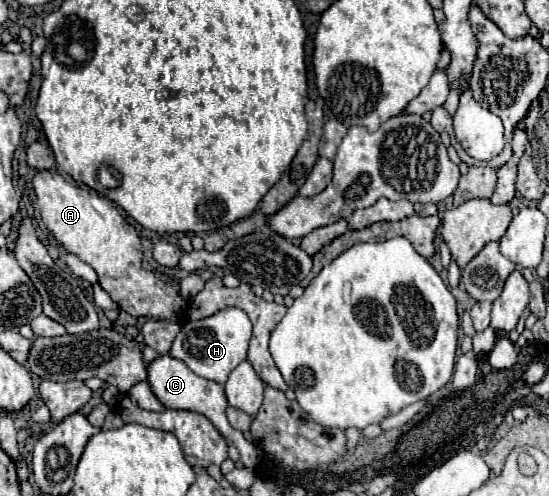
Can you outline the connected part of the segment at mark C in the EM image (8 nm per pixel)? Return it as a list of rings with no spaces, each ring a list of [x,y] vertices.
[[[161,355],[161,357],[157,357],[157,359],[147,367],[147,375],[149,375],[147,381],[149,381],[149,385],[151,385],[151,391],[155,393],[155,397],[157,397],[167,409],[187,409],[187,411],[195,411],[195,413],[205,415],[205,417],[213,423],[213,427],[215,427],[225,439],[229,439],[229,441],[239,449],[241,463],[243,463],[247,469],[255,469],[255,465],[259,463],[263,451],[261,451],[257,445],[245,441],[243,433],[241,433],[241,431],[235,431],[235,429],[227,423],[227,417],[225,417],[227,397],[225,397],[223,385],[195,375],[181,359],[175,359],[175,357],[171,357],[171,355]]]

